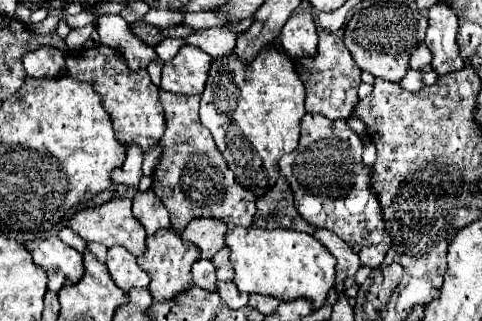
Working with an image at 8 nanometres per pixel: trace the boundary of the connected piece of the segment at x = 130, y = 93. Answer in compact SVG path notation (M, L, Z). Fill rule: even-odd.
M106 45L100 47L88 47L78 55L66 57L66 67L70 77L78 81L92 83L94 91L102 99L102 107L112 119L112 127L116 133L116 139L122 145L138 145L142 153L154 149L162 137L164 123L162 123L162 111L158 111L158 93L160 89L150 81L148 71L126 71L126 63Z

